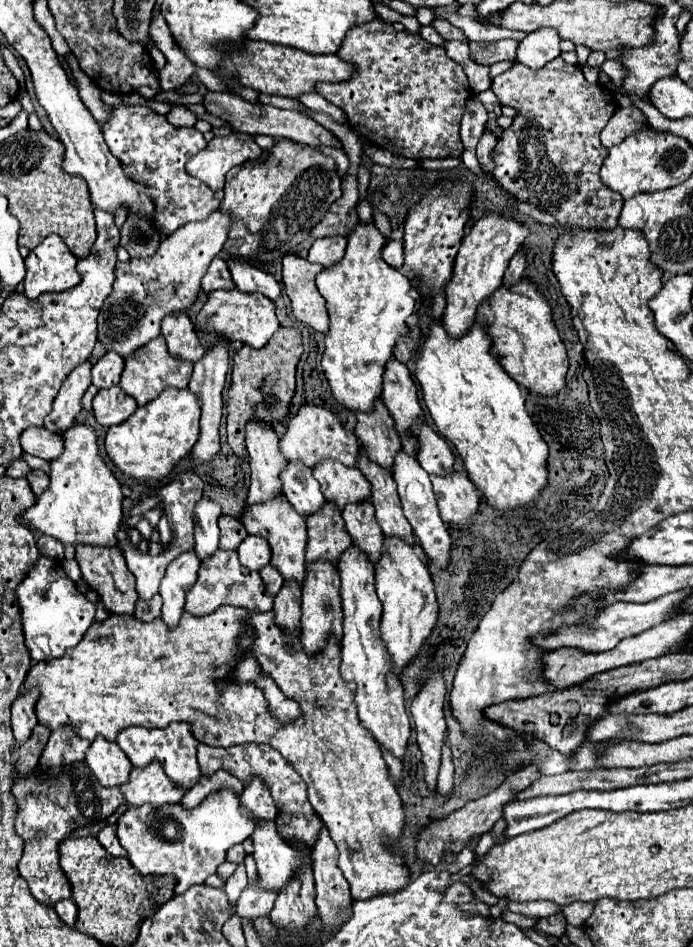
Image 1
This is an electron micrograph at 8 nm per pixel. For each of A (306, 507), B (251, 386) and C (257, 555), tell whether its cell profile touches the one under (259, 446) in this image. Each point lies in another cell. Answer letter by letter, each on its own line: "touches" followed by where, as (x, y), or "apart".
A: touches (280, 478)
B: touches (244, 432)
C: apart

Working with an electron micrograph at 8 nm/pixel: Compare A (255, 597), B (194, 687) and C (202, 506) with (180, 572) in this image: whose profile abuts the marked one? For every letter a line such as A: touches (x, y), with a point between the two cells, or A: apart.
A: touches (192, 586)
B: touches (168, 624)
C: touches (197, 554)

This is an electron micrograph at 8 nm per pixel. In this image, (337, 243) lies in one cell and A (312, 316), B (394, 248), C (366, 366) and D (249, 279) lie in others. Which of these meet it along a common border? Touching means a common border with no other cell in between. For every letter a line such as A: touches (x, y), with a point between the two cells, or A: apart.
A: touches (314, 262)
B: apart
C: touches (341, 257)
D: apart

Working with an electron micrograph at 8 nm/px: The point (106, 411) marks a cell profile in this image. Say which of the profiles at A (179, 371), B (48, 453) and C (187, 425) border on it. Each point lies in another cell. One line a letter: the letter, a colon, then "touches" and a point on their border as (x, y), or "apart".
A: touches (128, 394)
B: apart
C: touches (125, 419)

